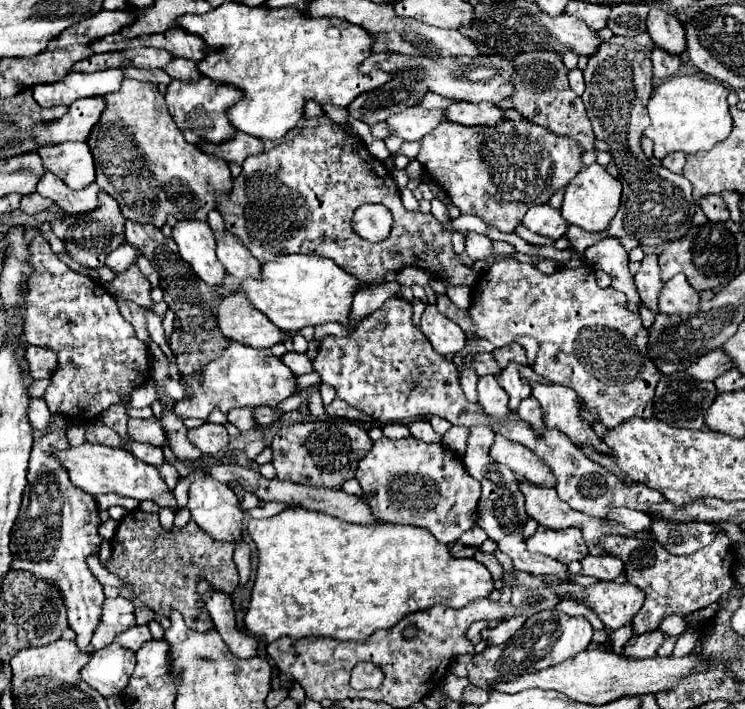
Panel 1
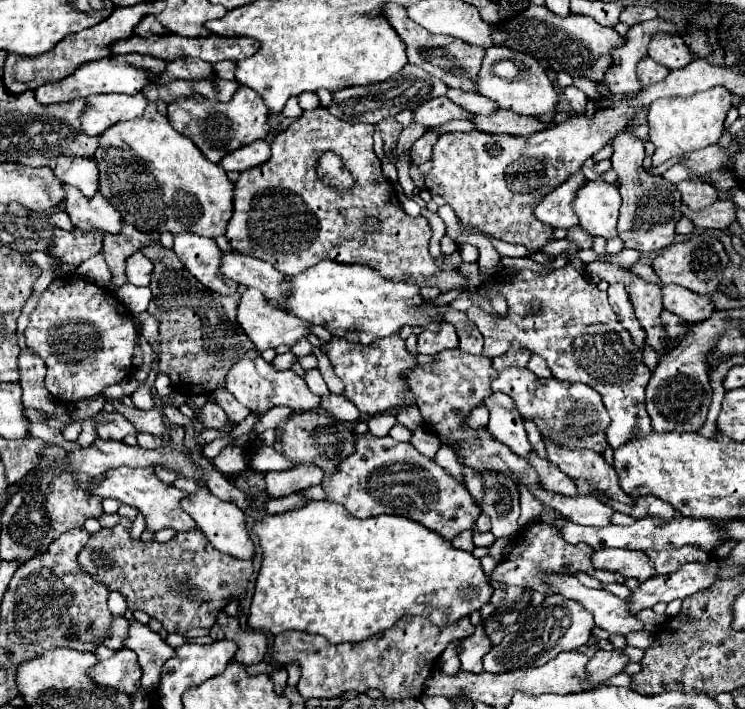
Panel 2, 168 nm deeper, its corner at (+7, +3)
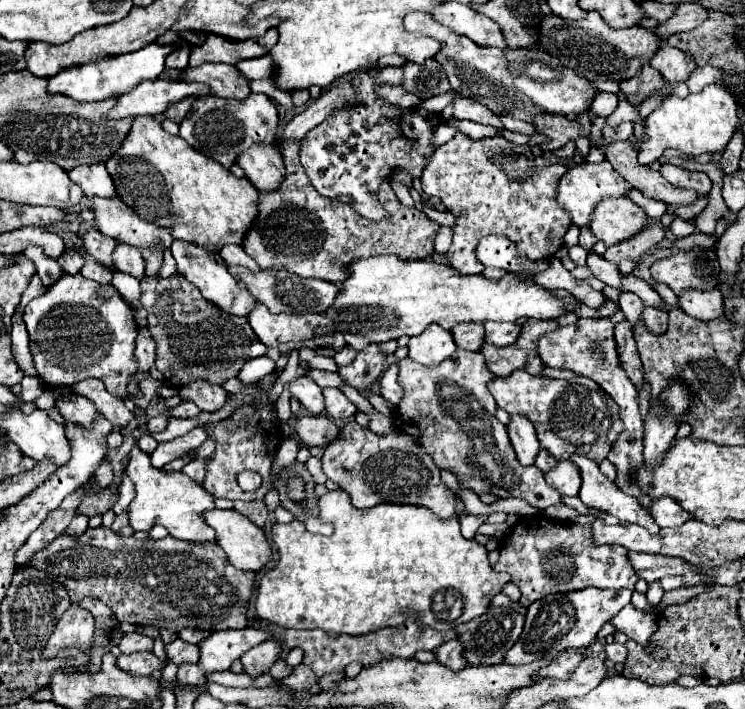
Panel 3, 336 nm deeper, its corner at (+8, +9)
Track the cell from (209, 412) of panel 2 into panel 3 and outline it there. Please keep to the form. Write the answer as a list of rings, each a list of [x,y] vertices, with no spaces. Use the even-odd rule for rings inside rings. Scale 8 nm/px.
[[[181,401],[181,405],[169,409],[171,417],[197,417],[199,413],[201,413],[199,407],[195,407],[195,403],[191,401]]]

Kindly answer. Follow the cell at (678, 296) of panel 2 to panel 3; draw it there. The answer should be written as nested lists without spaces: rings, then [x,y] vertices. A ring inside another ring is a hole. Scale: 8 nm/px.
[[[717,289],[713,291],[683,291],[677,295],[679,307],[701,321],[711,321],[723,315],[723,297]]]

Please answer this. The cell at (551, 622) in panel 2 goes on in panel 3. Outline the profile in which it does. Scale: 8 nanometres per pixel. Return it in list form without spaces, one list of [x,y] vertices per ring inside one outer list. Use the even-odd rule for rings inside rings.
[[[585,587],[585,589],[569,591],[569,593],[555,597],[553,605],[551,605],[551,595],[547,595],[547,597],[539,599],[527,607],[523,635],[507,651],[507,655],[503,657],[503,663],[523,665],[523,663],[531,663],[531,661],[537,661],[543,657],[555,659],[555,655],[559,655],[565,649],[587,647],[595,641],[601,625],[607,623],[615,613],[619,613],[629,603],[631,603],[631,591],[629,589],[617,591],[617,589]]]

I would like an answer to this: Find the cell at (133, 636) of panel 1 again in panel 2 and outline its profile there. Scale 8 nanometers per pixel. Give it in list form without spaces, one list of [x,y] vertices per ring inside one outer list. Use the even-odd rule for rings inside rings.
[[[138,621],[130,623],[126,647],[138,655],[138,663],[142,667],[142,689],[156,691],[162,667],[176,655],[176,649],[170,647],[158,633],[150,631],[148,625],[142,625]]]

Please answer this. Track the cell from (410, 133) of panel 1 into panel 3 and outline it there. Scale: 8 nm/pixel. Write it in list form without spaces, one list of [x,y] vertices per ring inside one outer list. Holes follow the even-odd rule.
[[[455,95],[451,105],[455,109],[455,113],[453,113],[455,119],[469,119],[469,121],[475,121],[481,125],[491,125],[495,129],[503,129],[499,117],[491,109],[483,107],[481,103],[475,103],[473,99],[467,99],[463,95]]]

